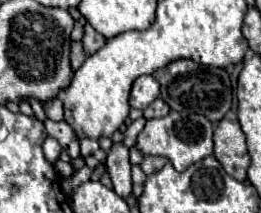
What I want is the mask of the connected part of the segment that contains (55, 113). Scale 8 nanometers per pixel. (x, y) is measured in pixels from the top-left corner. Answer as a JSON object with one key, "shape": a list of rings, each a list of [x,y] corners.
{"shape":[[[56,98],[48,103],[43,104],[44,111],[47,117],[55,122],[62,121],[64,118],[63,103],[60,99]]]}

